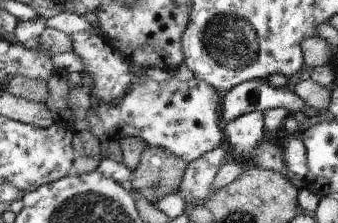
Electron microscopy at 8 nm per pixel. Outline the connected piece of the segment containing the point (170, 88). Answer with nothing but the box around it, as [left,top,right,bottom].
[86,77,224,164]

